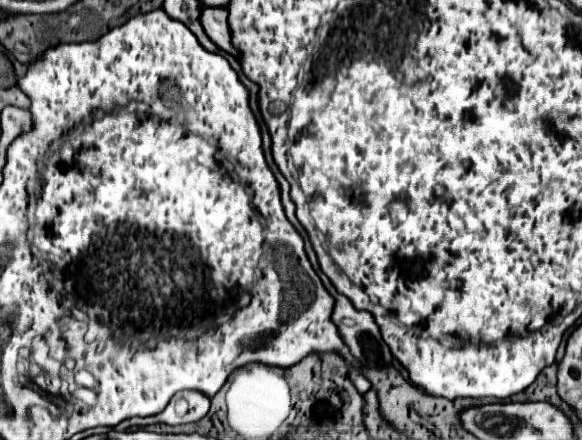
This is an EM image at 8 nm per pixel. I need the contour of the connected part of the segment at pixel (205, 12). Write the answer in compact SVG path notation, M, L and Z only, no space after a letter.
M202 6L200 10L200 24L204 26L204 32L208 38L222 48L228 54L236 56L236 48L230 42L230 28L228 28L228 10L208 10L208 6Z

